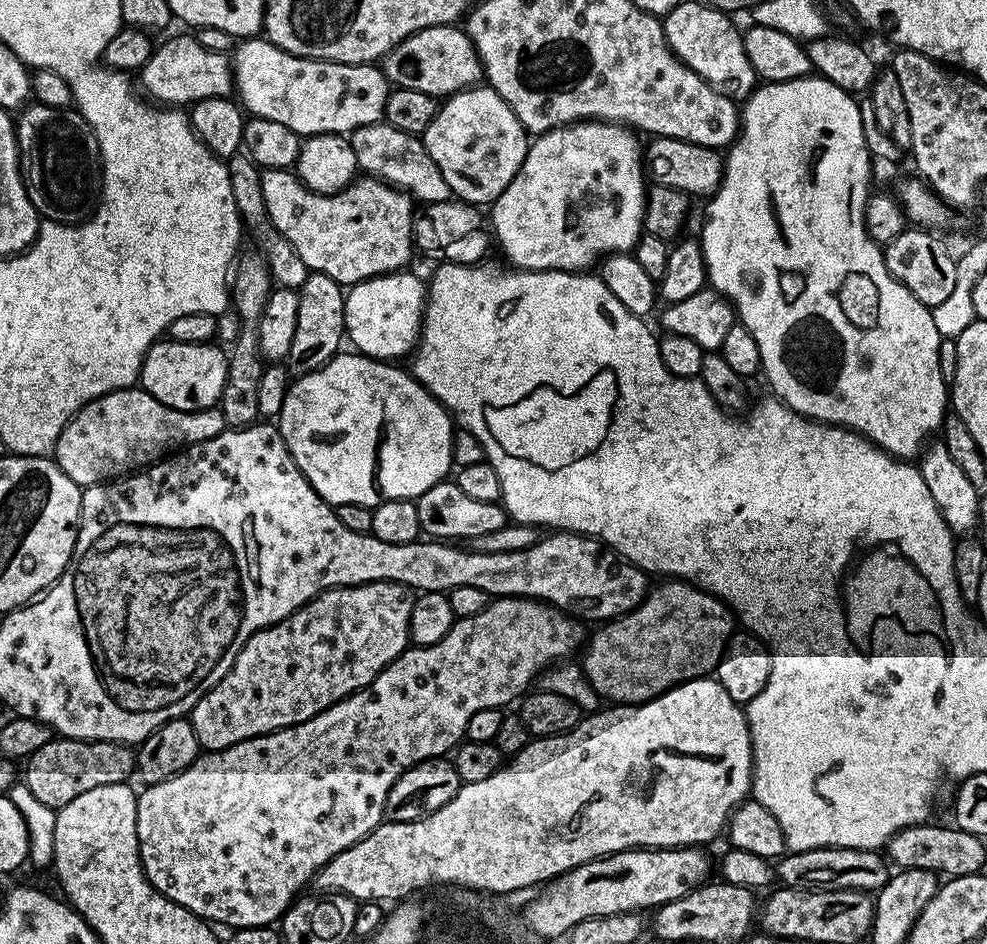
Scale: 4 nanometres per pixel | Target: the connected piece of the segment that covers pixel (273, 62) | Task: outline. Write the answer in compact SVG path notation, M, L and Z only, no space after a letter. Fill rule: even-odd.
M244 38L235 45L231 53L230 67L234 92L245 113L249 117L257 116L270 118L270 122L282 122L282 126L290 126L290 130L294 130L301 138L331 132L351 134L356 128L379 124L384 120L390 85L383 67L375 63L347 64L346 62L315 60L290 54L274 46L266 38Z

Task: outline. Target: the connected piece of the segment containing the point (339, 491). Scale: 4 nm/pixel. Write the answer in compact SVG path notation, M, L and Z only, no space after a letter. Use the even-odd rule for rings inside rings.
M344 350L326 366L289 383L278 417L280 433L312 489L330 505L361 504L373 509L387 500L415 500L453 471L453 417L414 379L411 371L396 367L400 366Z

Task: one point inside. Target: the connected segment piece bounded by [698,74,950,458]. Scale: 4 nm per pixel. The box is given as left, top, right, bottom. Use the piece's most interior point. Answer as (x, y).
(841, 341)

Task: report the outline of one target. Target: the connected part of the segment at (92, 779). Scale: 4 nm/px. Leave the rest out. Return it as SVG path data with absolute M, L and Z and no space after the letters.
M53 738L46 742L39 750L34 750L34 754L28 757L22 768L22 783L38 798L38 802L43 802L45 806L59 810L66 806L66 802L74 802L78 794L86 794L86 790L94 790L94 786L114 786L131 781L136 772L136 752L127 744L110 742L109 740L65 740L63 738Z

